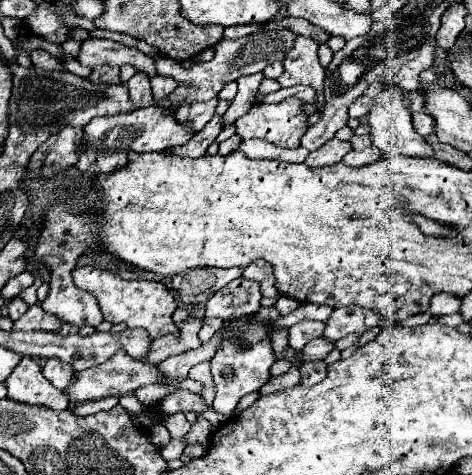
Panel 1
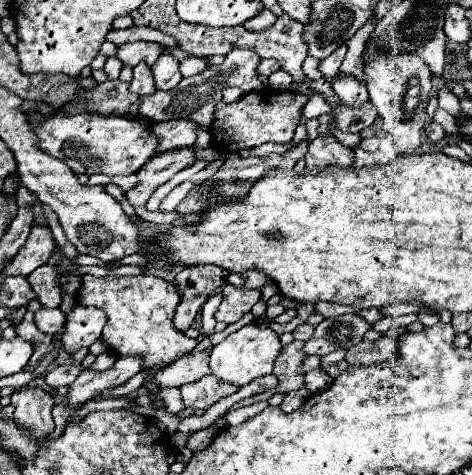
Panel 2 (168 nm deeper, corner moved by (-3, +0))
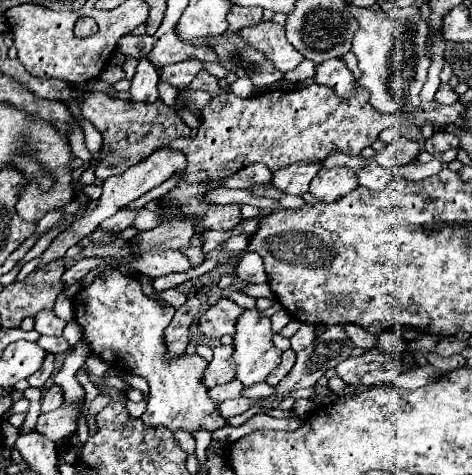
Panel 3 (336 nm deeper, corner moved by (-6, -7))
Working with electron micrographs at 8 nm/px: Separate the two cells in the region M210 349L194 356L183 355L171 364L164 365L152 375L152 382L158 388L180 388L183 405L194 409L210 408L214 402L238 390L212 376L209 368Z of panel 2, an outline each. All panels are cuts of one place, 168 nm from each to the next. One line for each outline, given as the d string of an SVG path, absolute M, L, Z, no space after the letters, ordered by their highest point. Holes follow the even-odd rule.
M210 349L199 352L194 356L183 355L171 364L164 365L157 373L152 375L152 382L158 388L184 386L210 374Z
M208 374L201 377L196 382L180 386L183 405L194 409L210 408L214 402L224 398L238 390L236 387L230 387L217 380L216 376Z

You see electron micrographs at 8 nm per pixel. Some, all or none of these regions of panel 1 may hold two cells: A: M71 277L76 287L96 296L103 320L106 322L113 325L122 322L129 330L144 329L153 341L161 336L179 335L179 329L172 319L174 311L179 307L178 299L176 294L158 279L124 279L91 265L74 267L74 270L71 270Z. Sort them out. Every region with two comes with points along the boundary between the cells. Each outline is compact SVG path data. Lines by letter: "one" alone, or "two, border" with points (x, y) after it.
A: one

